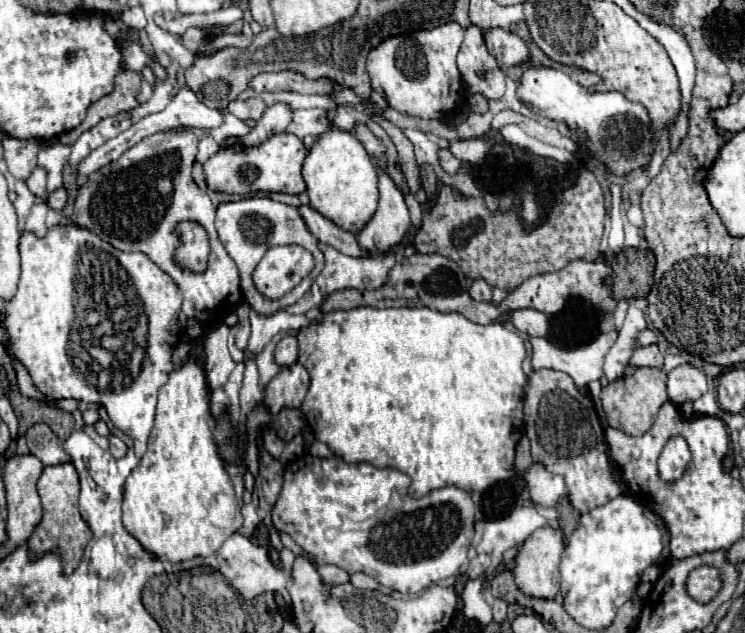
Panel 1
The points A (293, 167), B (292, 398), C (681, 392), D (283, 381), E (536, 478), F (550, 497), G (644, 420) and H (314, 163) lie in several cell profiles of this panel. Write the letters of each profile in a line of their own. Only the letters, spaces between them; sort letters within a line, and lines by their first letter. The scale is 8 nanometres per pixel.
A
B D
C
E F
G
H

